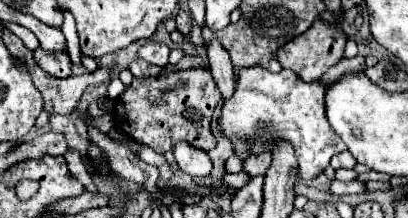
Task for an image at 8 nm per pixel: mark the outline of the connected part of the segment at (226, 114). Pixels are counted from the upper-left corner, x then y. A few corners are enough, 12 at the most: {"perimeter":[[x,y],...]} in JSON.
{"perimeter":[[242,68],[222,132],[248,158],[292,142],[300,178],[346,144],[326,88],[292,70]]}

